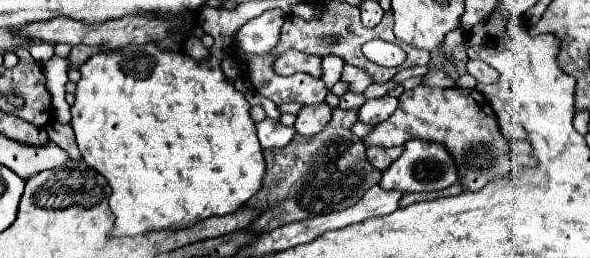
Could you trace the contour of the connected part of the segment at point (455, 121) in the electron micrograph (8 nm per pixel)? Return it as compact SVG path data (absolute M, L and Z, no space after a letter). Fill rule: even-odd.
M413 87L407 89L399 97L399 109L383 123L375 125L375 129L363 139L367 147L395 147L395 145L405 145L411 139L423 139L429 143L439 143L443 145L449 155L453 157L455 165L459 165L459 183L467 191L479 191L483 189L489 181L505 177L505 149L509 151L509 145L499 129L497 117L489 105L489 101L479 93L477 89L461 89L461 87L449 87L449 89L433 89L433 87Z

